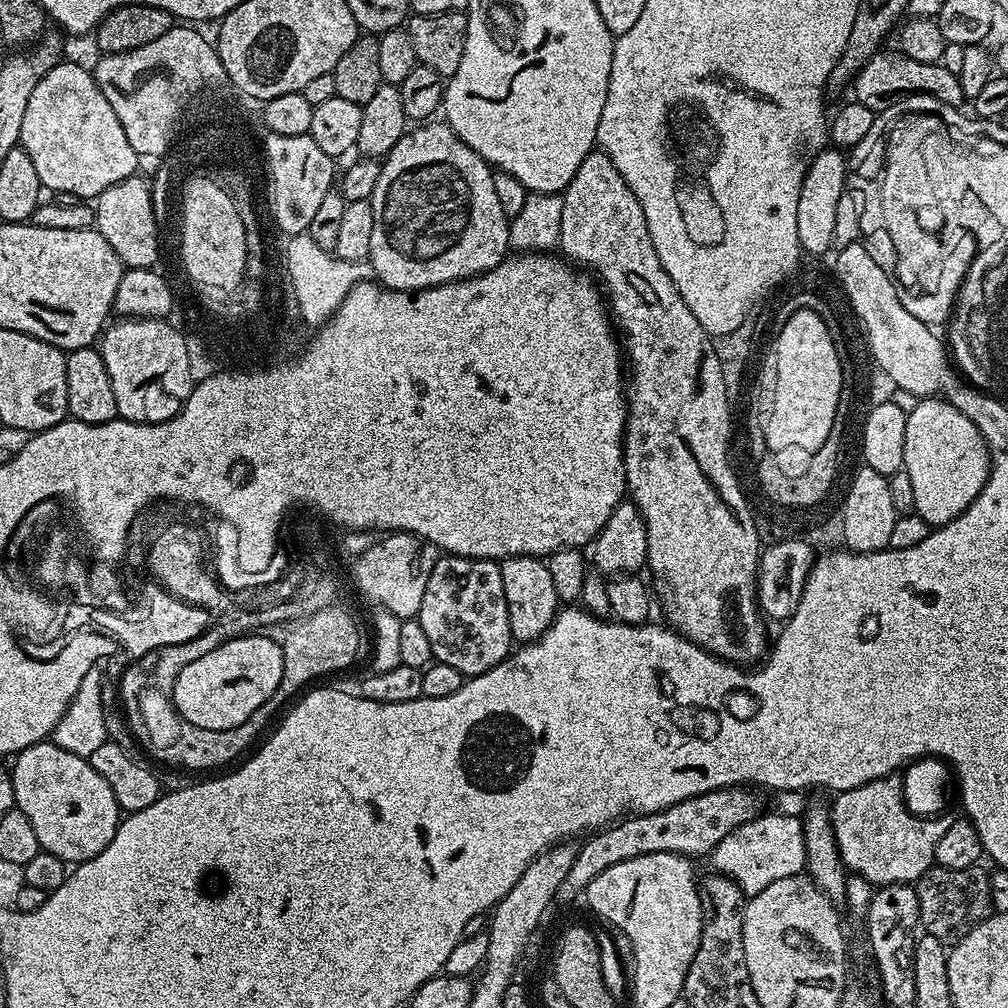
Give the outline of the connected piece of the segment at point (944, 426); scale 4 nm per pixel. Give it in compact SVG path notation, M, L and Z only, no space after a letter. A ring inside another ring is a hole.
M924 398L910 408L906 422L906 446L904 447L903 471L910 474L914 486L915 515L921 516L929 526L948 524L962 514L978 498L982 486L986 486L988 473L992 471L992 458L988 450L985 433L974 426L966 414L943 398Z

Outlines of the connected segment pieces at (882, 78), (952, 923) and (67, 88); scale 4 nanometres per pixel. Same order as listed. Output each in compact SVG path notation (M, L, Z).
M879 50L865 62L854 77L853 99L855 103L869 107L874 113L888 108L889 105L897 103L899 98L908 95L928 95L935 103L961 107L966 99L958 82L957 73L952 68L950 70L944 66L946 65L940 62L917 62L896 50L893 52Z
M933 866L915 881L914 887L920 903L919 927L925 933L938 938L940 943L951 946L958 943L966 933L970 931L974 923L976 911L980 904L976 896L988 898L991 894L991 882L989 873L983 872L983 867L967 868L966 870L946 870L939 866Z
M56 64L44 75L42 82L34 86L34 94L30 94L26 114L22 117L19 147L30 154L30 162L34 162L34 170L38 170L41 185L47 191L49 188L52 194L65 192L81 198L95 198L110 186L138 172L136 151L126 139L126 130L122 130L122 122L118 122L118 114L114 114L110 102L106 102L106 94L102 94L96 85L95 75L80 64Z

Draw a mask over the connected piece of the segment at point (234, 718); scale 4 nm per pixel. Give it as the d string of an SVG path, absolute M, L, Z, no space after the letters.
M249 634L235 640L227 640L217 649L195 659L180 668L174 686L170 689L172 704L176 713L186 722L198 726L202 730L218 730L225 732L237 728L247 722L262 705L269 703L278 690L278 682L282 682L284 669L284 650L279 643L270 640L266 634Z

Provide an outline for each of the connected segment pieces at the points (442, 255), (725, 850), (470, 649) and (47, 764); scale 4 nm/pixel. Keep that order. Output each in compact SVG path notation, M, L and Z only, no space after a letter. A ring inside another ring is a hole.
M424 122L405 131L399 142L388 151L388 155L383 157L378 182L374 182L370 201L374 210L374 230L370 234L368 260L372 263L375 279L383 287L392 288L395 292L421 292L423 288L436 288L439 284L455 284L458 280L465 280L490 271L494 266L501 264L510 252L508 246L510 218L502 210L502 202L498 202L498 193L494 190L494 178L492 177L493 169L477 152L470 150L470 146L466 146L466 142L462 142L462 138L458 138L458 134L454 134L454 130L447 122L436 123Z
M777 812L763 813L736 827L718 842L710 854L721 875L731 876L747 897L761 893L778 878L799 875L805 869L805 834L803 821Z
M465 556L439 557L436 565L427 569L426 592L422 594L419 622L435 663L454 666L466 678L486 674L498 666L513 651L514 641L510 630L510 616L506 610L506 592L502 586L500 564L495 560L475 560Z
M45 742L17 752L14 763L10 771L15 807L26 814L26 818L30 818L30 826L34 826L34 834L38 834L38 842L43 851L54 854L65 865L75 866L106 850L110 838L114 838L116 827L120 825L122 813L120 803L114 798L114 790L110 790L106 778L94 770L91 759L70 754L70 750L62 750L55 742Z

